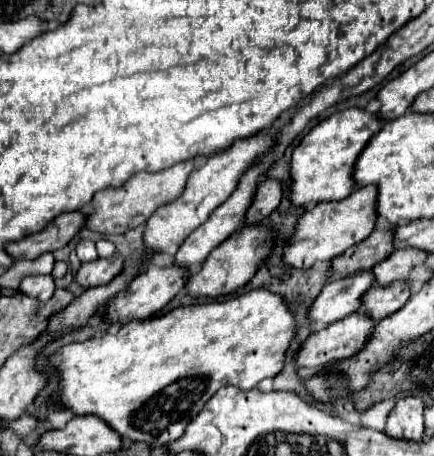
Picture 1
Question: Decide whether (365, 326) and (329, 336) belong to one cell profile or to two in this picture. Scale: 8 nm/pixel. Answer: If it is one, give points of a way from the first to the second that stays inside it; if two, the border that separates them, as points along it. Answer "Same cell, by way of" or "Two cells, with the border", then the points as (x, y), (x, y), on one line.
Same cell, by way of (347, 336)

